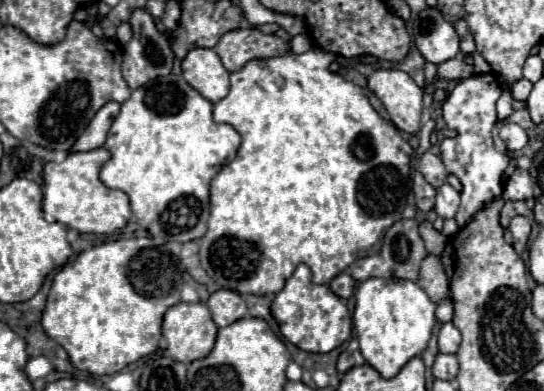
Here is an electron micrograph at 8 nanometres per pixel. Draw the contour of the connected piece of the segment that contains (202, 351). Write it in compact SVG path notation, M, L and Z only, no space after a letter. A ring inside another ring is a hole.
M179 302L165 312L163 336L167 340L167 354L173 360L189 364L189 362L199 360L211 352L211 348L215 344L215 336L217 336L217 326L211 320L211 312L209 312L207 304L203 304L203 302L195 302L195 304Z

